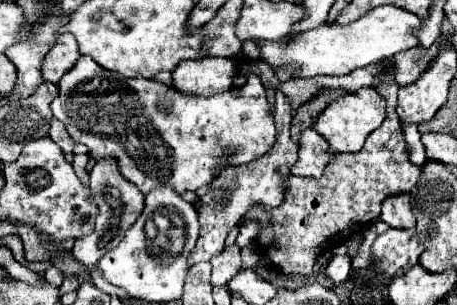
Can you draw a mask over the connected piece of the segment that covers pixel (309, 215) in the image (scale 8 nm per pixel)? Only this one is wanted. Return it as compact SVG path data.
M387 74L385 82L377 88L377 92L387 100L387 116L383 120L383 126L367 136L361 152L335 154L321 180L291 176L283 206L273 210L251 208L245 214L245 218L257 218L261 226L261 234L255 242L257 252L267 256L283 274L309 276L319 254L347 240L371 220L379 218L381 202L387 196L409 192L417 184L421 166L409 162L407 142L403 138L401 122L395 112L397 90L399 86L395 84L395 78Z

